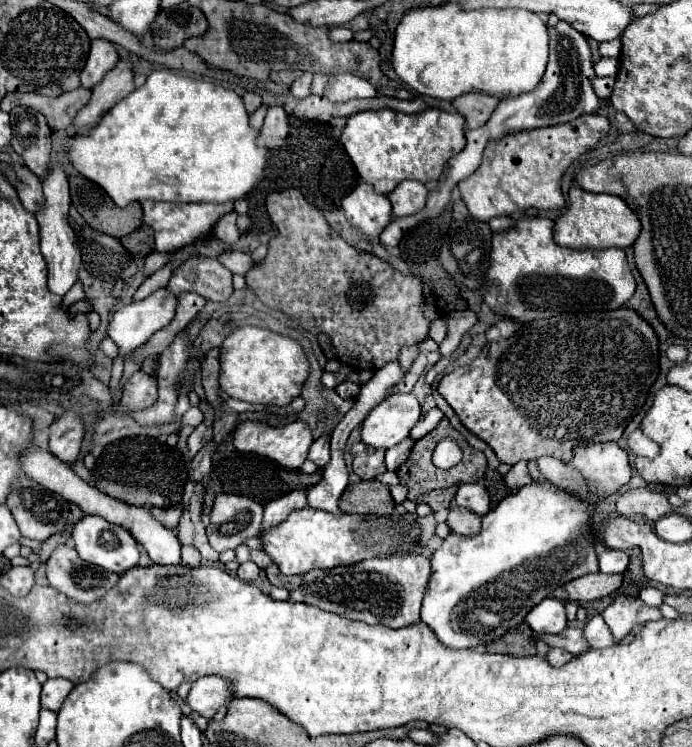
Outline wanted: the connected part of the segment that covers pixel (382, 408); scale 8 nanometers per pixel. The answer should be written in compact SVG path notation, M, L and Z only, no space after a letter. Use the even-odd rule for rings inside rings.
M393 393L363 421L361 441L371 447L389 449L409 435L419 417L421 405L413 393Z

